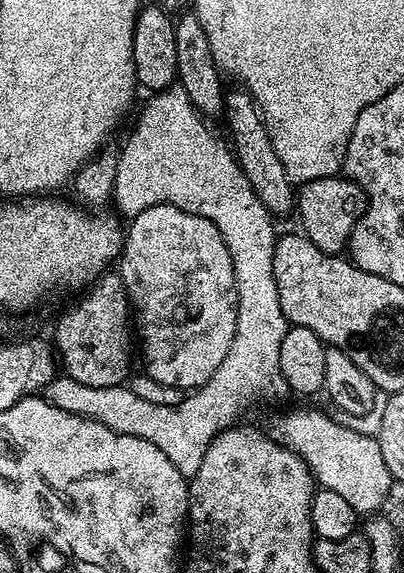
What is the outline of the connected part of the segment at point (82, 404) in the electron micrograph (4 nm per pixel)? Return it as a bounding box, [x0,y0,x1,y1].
[45,85,289,477]

